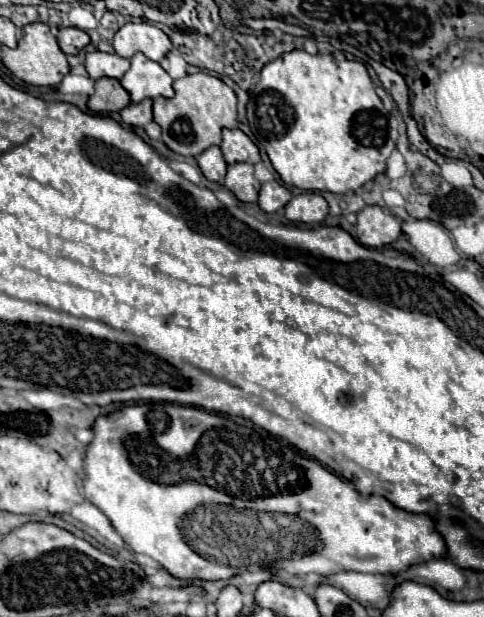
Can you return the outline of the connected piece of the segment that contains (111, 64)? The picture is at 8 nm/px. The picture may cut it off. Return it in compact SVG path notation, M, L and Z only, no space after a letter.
M88 52L86 54L86 72L90 74L90 78L98 80L102 76L110 76L110 78L122 78L126 74L126 70L130 68L130 60L120 58L118 54L108 54L108 52Z

